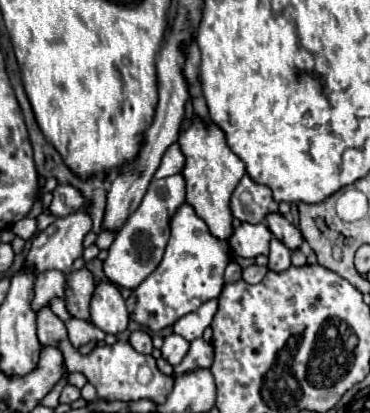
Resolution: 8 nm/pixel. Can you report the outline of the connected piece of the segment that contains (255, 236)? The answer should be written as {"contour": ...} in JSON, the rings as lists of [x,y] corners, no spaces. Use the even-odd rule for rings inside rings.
{"contour":[[[243,222],[239,228],[233,230],[229,238],[229,246],[235,256],[241,258],[255,258],[259,254],[269,254],[269,242],[273,234],[267,224],[247,224]]]}

